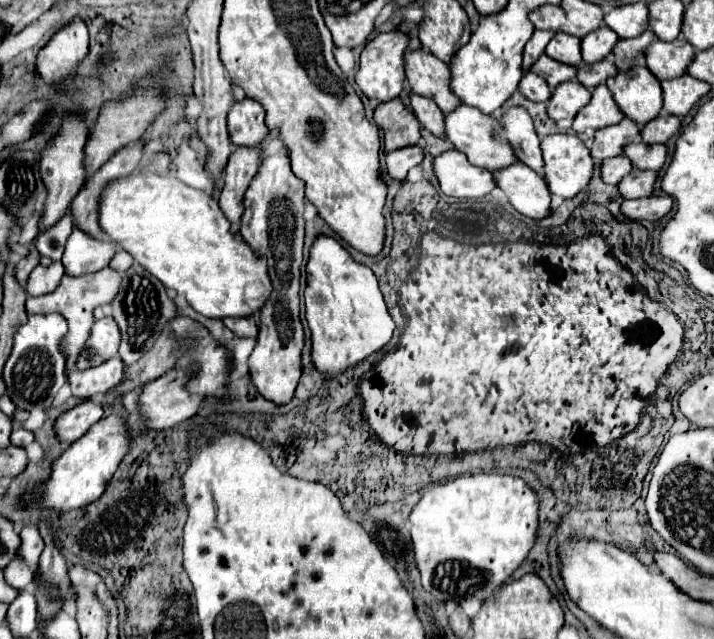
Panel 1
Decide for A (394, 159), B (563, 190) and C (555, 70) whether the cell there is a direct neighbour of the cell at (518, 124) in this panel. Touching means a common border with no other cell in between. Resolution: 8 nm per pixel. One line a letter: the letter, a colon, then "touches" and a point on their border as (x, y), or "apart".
A: apart
B: touches (542, 157)
C: apart

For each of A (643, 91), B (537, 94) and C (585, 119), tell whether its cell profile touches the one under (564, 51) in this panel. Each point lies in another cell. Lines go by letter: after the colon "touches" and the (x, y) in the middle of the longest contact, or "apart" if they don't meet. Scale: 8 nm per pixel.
A: apart
B: apart
C: apart

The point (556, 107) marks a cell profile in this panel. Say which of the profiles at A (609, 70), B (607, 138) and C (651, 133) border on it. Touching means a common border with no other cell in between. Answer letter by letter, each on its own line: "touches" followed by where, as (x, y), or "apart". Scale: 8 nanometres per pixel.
A: touches (583, 84)
B: apart
C: apart

